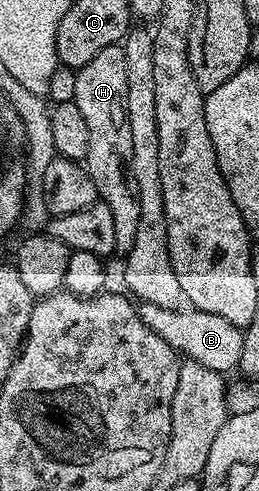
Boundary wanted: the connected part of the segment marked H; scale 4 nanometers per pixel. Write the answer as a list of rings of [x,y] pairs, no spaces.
[[[121,44],[107,46],[107,50],[99,50],[87,66],[76,69],[75,94],[73,103],[79,106],[83,118],[87,122],[87,131],[91,133],[87,142],[87,154],[84,158],[85,169],[89,172],[91,182],[95,182],[95,190],[100,203],[111,210],[111,219],[115,221],[115,246],[117,252],[124,254],[135,246],[135,234],[139,234],[139,194],[133,181],[131,166],[131,126],[127,118],[127,58]]]

